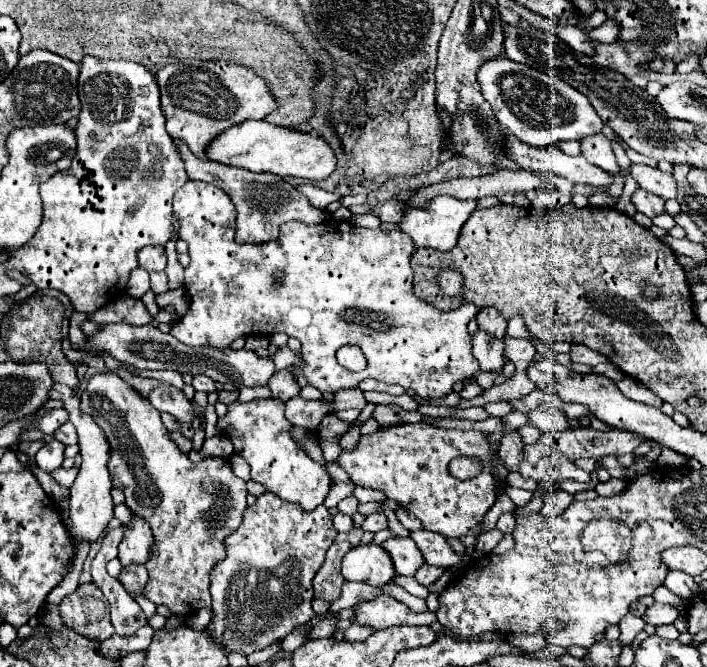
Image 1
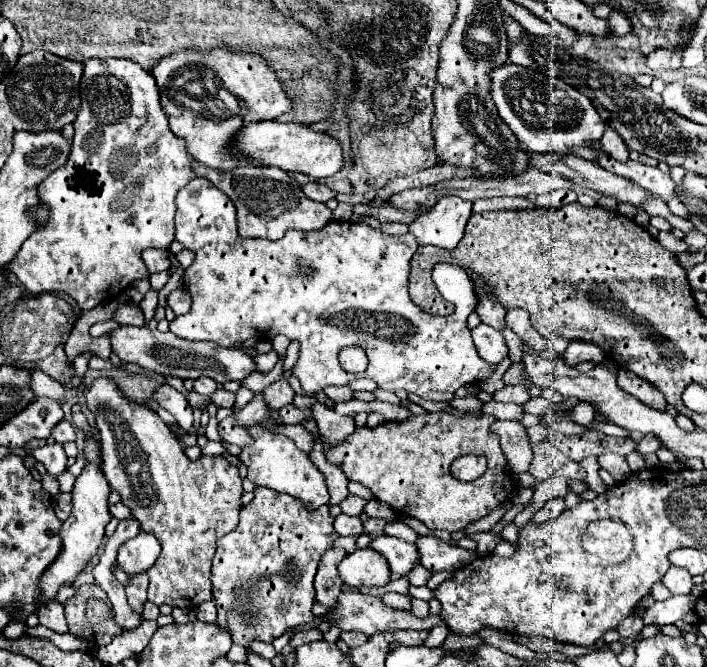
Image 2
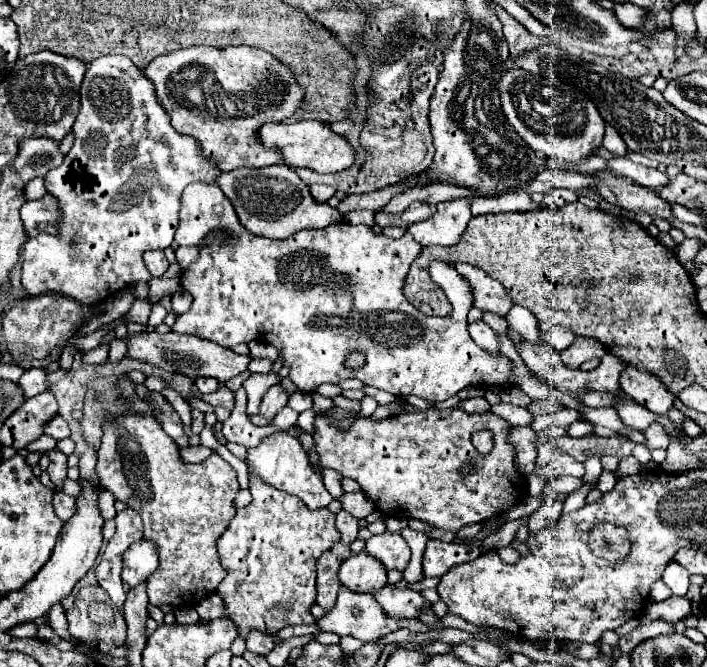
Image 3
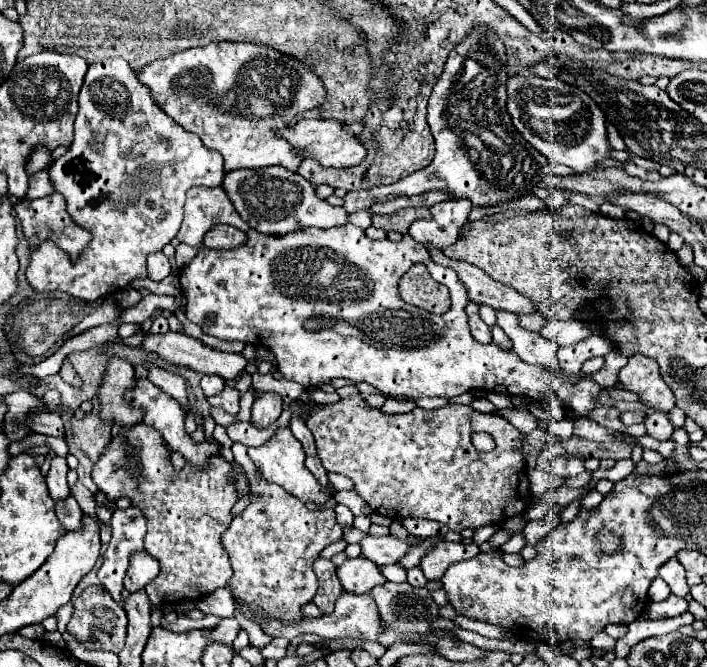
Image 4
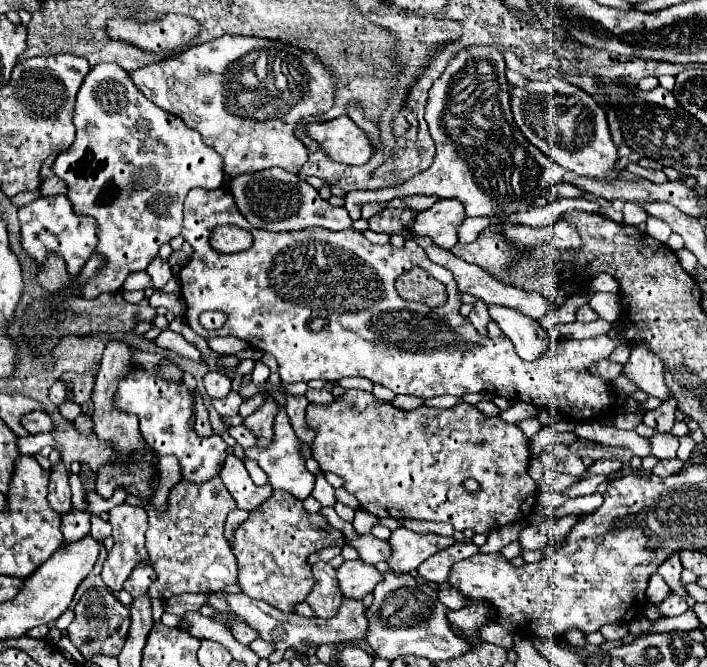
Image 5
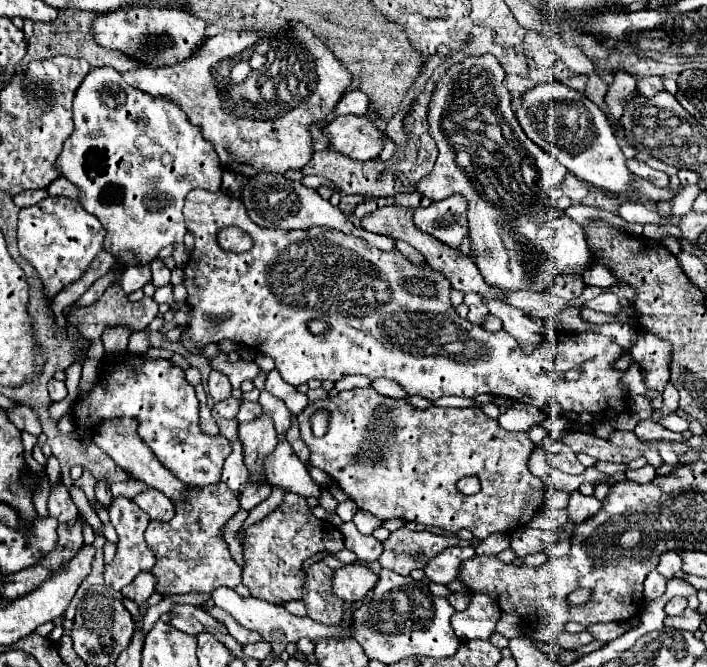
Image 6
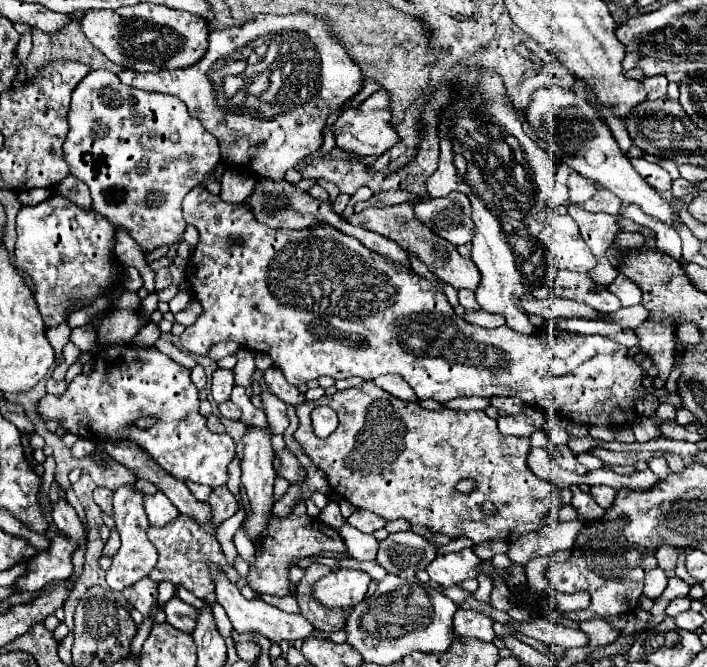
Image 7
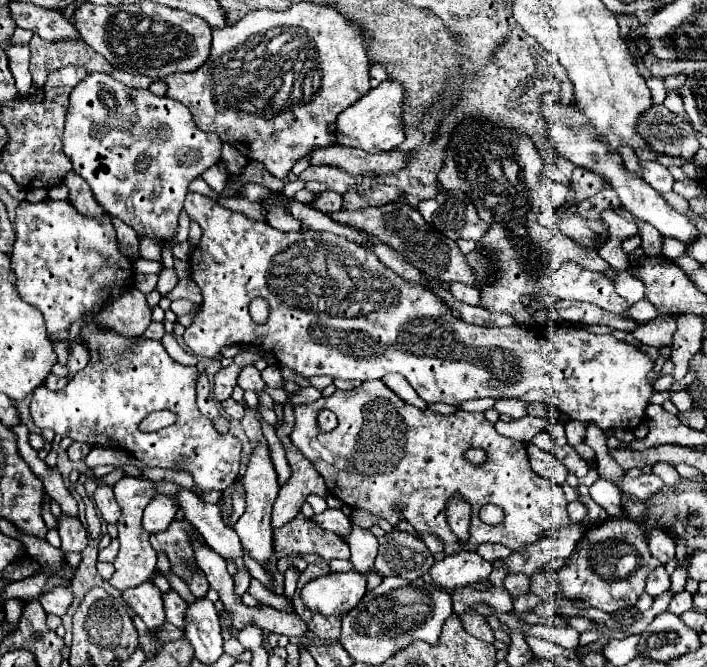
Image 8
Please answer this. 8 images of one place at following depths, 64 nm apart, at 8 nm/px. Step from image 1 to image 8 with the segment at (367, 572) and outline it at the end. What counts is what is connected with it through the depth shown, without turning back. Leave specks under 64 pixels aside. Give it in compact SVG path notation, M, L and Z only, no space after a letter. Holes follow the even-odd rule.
M330 572L322 578L308 582L300 596L310 612L324 616L344 616L366 594L366 576L358 572L336 574Z

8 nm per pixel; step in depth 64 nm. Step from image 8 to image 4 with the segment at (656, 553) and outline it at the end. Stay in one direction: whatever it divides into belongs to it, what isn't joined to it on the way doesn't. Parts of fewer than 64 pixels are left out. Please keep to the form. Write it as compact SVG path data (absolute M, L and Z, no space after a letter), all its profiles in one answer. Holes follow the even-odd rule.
M670 558L662 568L660 568L660 578L670 586L672 594L676 596L686 596L688 594L688 584L686 584L686 570L678 562L678 558Z

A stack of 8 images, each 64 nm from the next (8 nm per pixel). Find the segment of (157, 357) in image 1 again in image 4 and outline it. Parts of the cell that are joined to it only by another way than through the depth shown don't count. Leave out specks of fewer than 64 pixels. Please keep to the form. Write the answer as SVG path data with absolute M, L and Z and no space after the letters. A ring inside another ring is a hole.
M178 332L150 334L142 342L142 348L172 360L174 364L188 366L200 374L218 374L224 380L238 376L246 368L246 358L242 354L212 350L204 342Z

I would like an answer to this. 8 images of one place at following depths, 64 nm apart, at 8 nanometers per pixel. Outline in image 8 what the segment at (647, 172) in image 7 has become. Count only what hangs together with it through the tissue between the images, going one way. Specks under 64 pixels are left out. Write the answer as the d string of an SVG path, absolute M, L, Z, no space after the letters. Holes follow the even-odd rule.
M642 162L642 168L644 168L644 180L658 192L668 192L672 190L672 184L674 184L674 178L672 174L668 172L668 168L664 168L662 164L658 162Z

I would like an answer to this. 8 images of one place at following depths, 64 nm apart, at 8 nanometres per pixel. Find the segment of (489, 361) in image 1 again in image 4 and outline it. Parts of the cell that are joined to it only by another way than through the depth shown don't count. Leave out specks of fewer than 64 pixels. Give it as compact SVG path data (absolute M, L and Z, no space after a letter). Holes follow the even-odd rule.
M472 314L472 316L470 316L470 330L472 330L472 336L474 336L478 342L492 342L490 328L488 328L488 324L480 318L480 314Z

